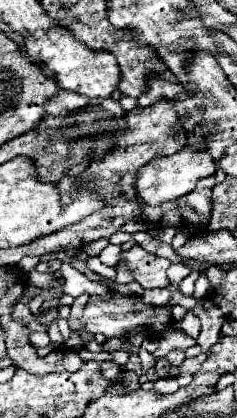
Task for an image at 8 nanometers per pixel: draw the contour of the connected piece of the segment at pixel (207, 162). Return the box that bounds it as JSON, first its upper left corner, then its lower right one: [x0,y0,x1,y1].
[135,147,215,205]

